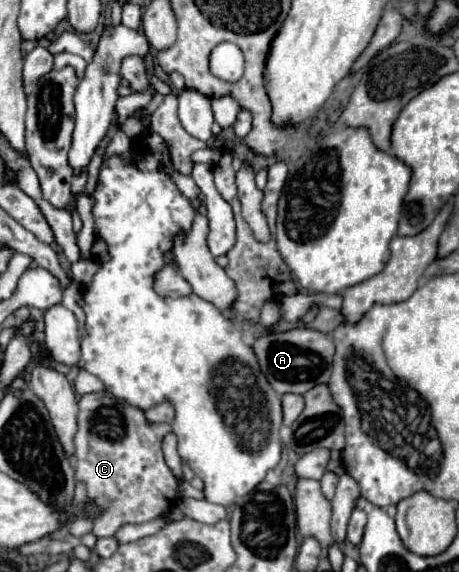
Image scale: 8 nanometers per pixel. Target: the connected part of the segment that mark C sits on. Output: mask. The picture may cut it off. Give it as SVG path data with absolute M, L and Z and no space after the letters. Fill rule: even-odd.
M100 391L100 393L88 393L84 397L80 397L80 413L78 413L78 433L74 437L74 469L76 469L76 481L82 481L88 489L88 499L94 503L98 515L94 519L94 529L92 533L96 537L114 537L118 533L118 529L122 525L140 525L140 523L148 523L148 521L154 521L162 515L166 515L176 503L178 503L178 481L176 477L172 475L172 471L168 469L166 461L164 461L164 455L162 455L162 439L166 433L172 431L172 427L168 423L150 423L144 415L142 409L136 409L134 405L128 405L126 401L120 401L116 397L112 397L108 391Z

